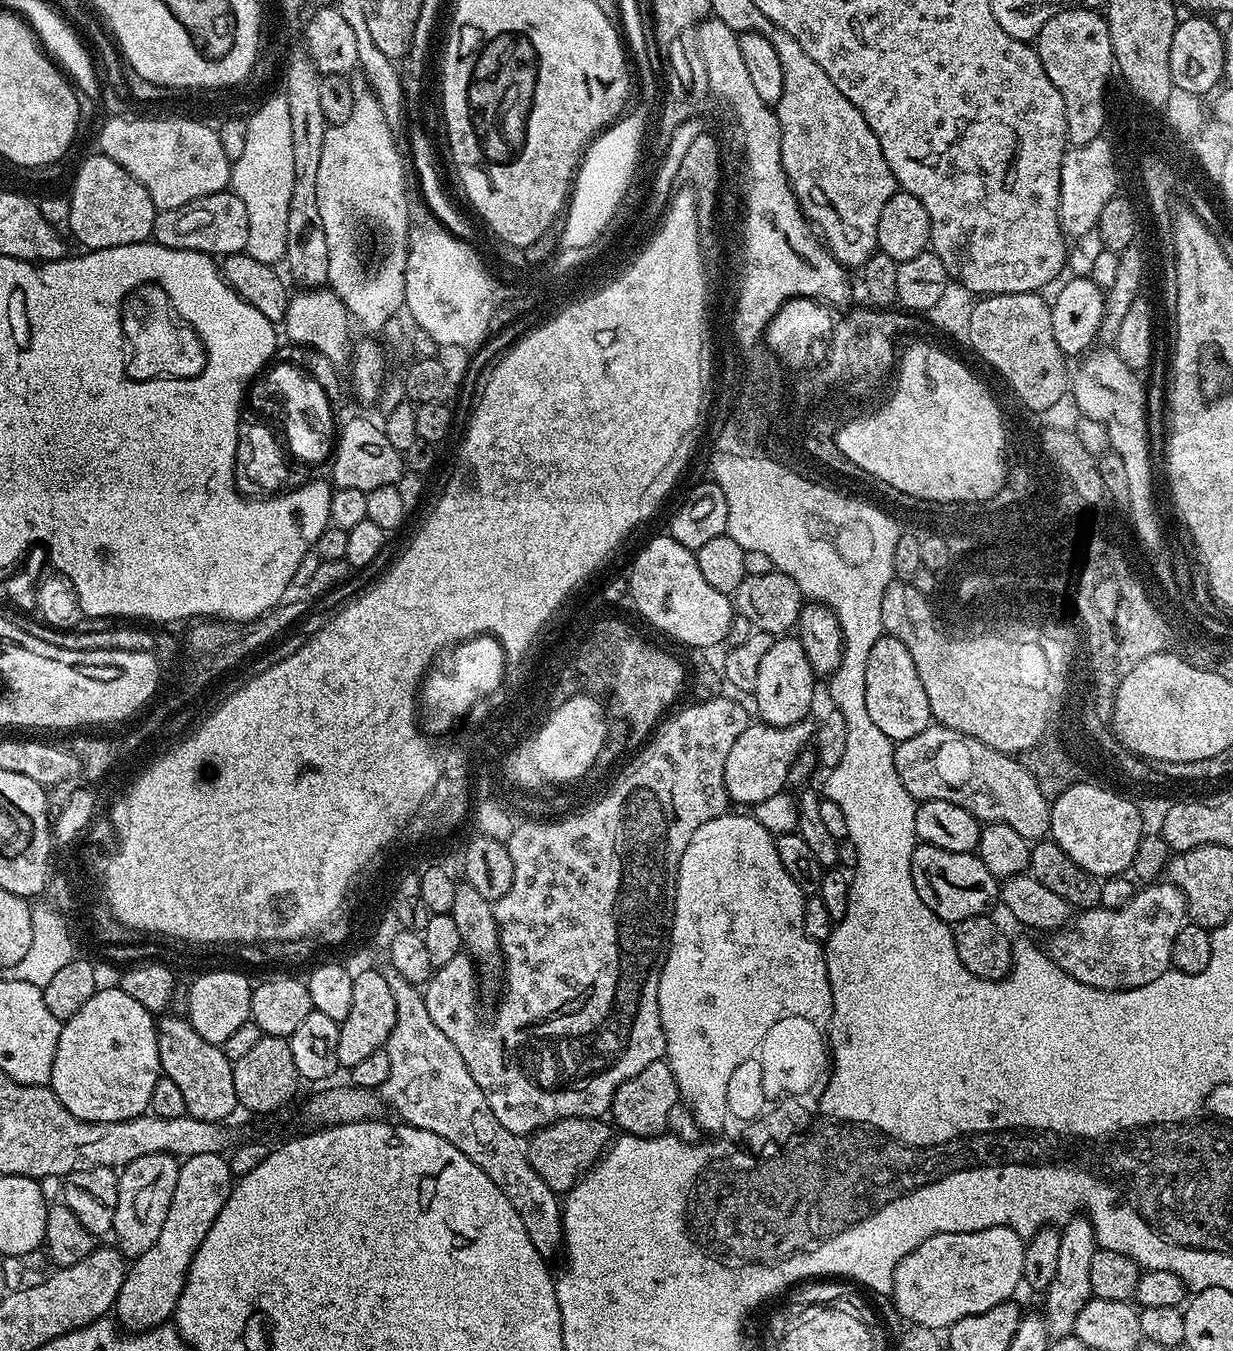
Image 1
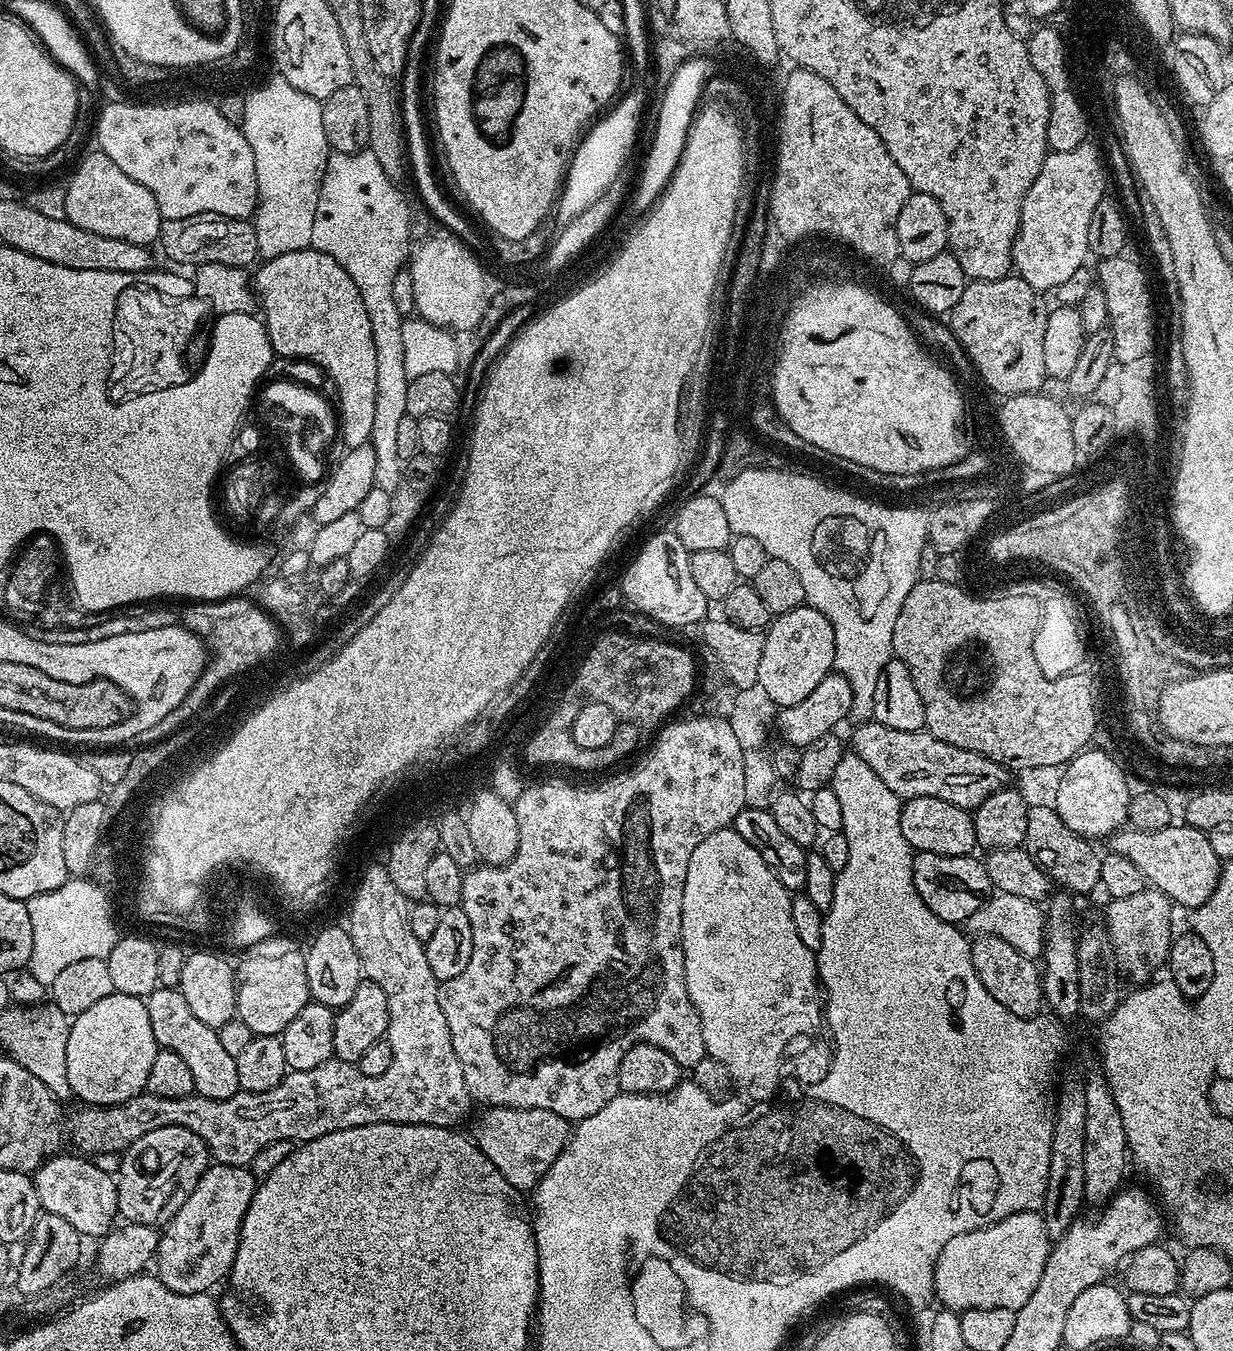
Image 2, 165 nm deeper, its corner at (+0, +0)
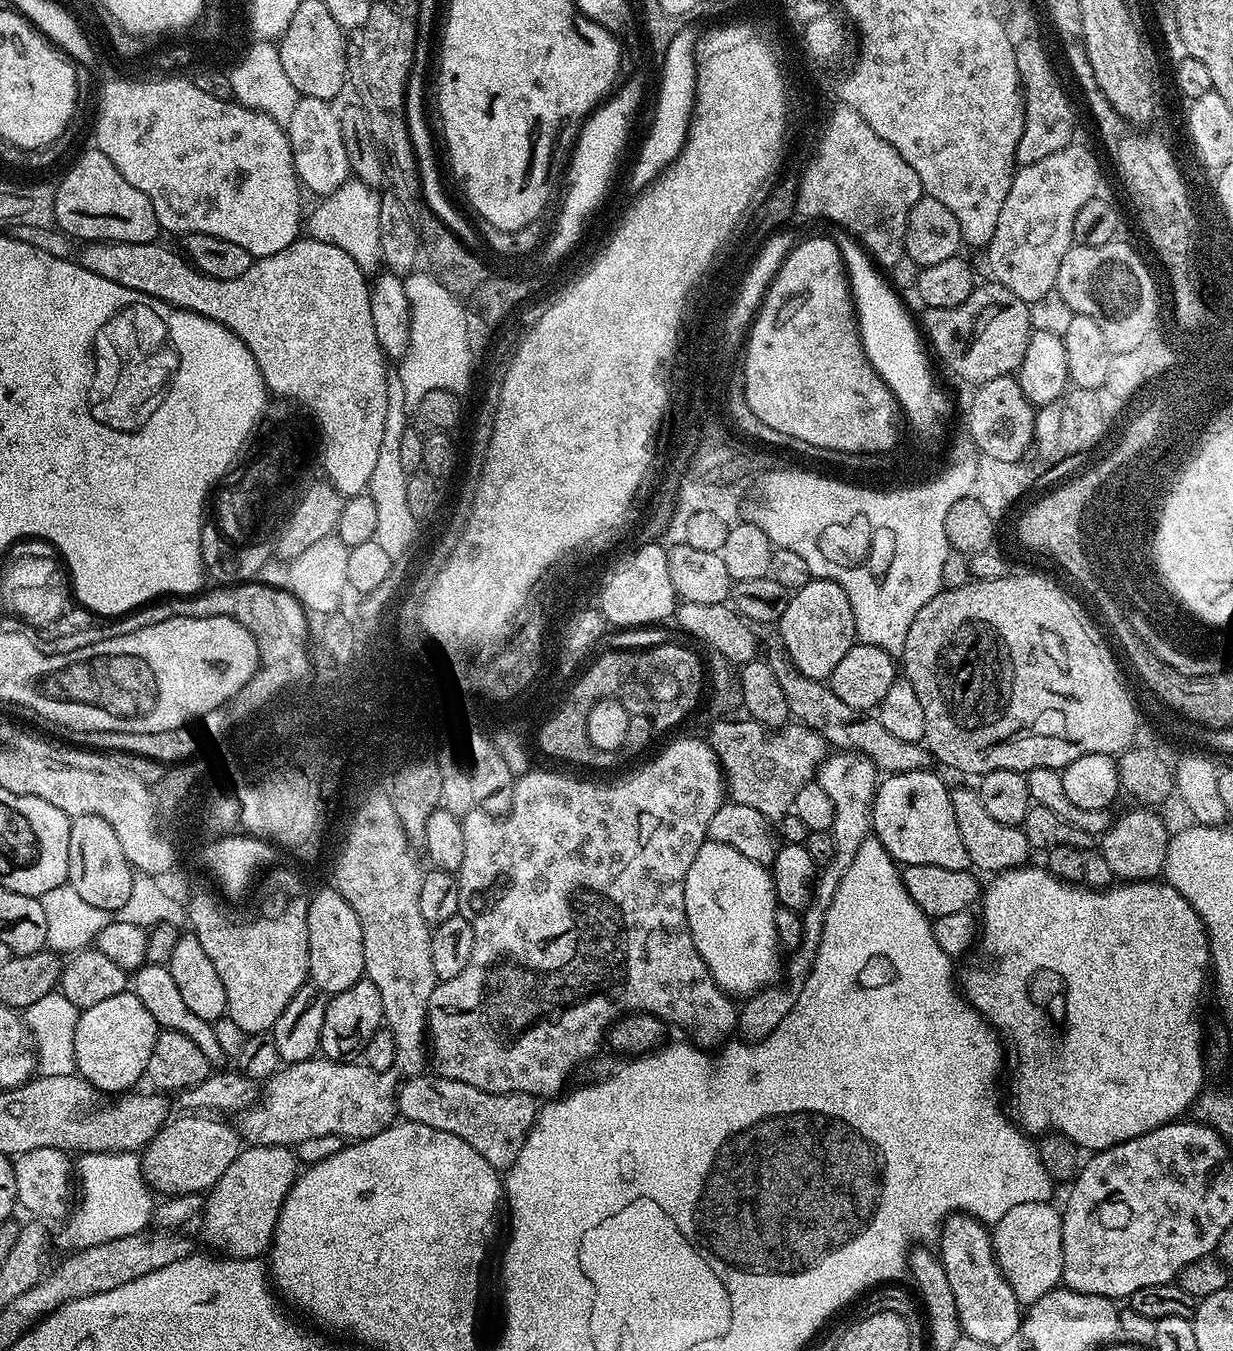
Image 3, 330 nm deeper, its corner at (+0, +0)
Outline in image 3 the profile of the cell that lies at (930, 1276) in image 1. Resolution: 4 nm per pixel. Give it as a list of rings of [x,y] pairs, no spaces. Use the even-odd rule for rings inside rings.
[[[1022,1202],[1022,1206],[1014,1206],[1002,1214],[1002,1218],[991,1229],[992,1250],[996,1257],[996,1263],[1000,1273],[1008,1279],[1014,1294],[1018,1297],[1021,1305],[1033,1304],[1042,1294],[1046,1294],[1051,1288],[1061,1283],[1062,1274],[1062,1222],[1061,1213],[1052,1209],[1051,1203]]]

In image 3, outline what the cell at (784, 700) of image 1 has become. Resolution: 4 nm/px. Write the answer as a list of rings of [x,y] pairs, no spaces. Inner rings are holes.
[[[811,578],[804,586],[793,591],[788,598],[785,613],[779,618],[780,640],[785,655],[790,663],[806,678],[827,681],[831,677],[834,666],[846,658],[846,650],[857,643],[856,627],[854,626],[854,610],[850,610],[850,598],[846,598],[846,590],[838,586],[838,582],[829,580],[817,580]]]

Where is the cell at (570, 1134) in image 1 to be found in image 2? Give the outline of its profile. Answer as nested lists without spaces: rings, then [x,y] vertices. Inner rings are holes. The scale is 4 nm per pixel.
[[[489,1108],[476,1120],[470,1131],[471,1139],[498,1166],[502,1178],[510,1182],[522,1194],[535,1189],[537,1182],[548,1173],[550,1166],[562,1154],[570,1139],[570,1122],[554,1110],[538,1110],[537,1108]]]

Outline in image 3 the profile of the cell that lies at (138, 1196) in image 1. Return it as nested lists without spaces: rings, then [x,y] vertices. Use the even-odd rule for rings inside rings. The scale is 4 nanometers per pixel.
[[[204,1114],[182,1115],[165,1124],[141,1155],[141,1172],[149,1187],[165,1197],[209,1191],[242,1147],[239,1131],[220,1121],[223,1119]]]

